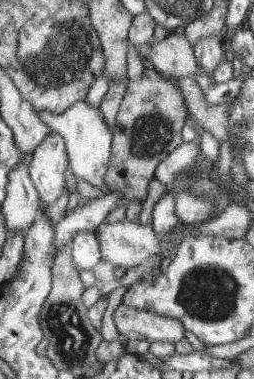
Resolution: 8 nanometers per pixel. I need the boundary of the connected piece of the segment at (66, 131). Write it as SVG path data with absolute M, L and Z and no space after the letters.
M83 100L74 103L60 114L52 114L50 111L37 111L37 114L64 140L69 159L68 167L72 169L73 175L93 187L101 187L103 177L107 173L107 165L113 156L113 133L107 127L99 107L95 108Z

